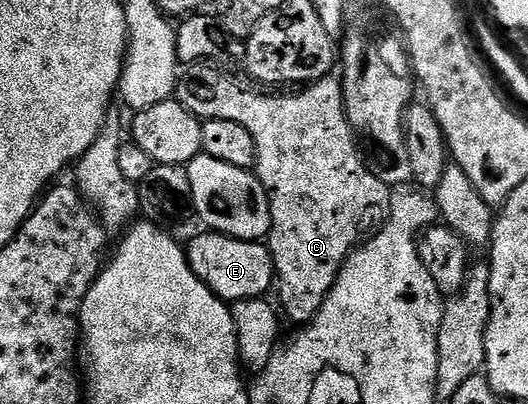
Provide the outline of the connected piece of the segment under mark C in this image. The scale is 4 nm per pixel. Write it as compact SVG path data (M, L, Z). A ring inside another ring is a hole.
M214 64L187 65L178 80L176 101L200 120L232 120L232 124L240 124L240 128L248 128L248 132L252 132L258 157L256 175L270 198L271 230L268 245L270 255L274 258L277 301L285 317L287 314L297 324L311 322L316 312L320 312L328 292L332 292L347 258L367 238L373 238L390 219L391 187L385 186L366 166L354 127L346 115L342 84L337 77L322 78L307 85L303 94L273 98L270 94L253 94L238 86L236 79L221 72L226 73Z

